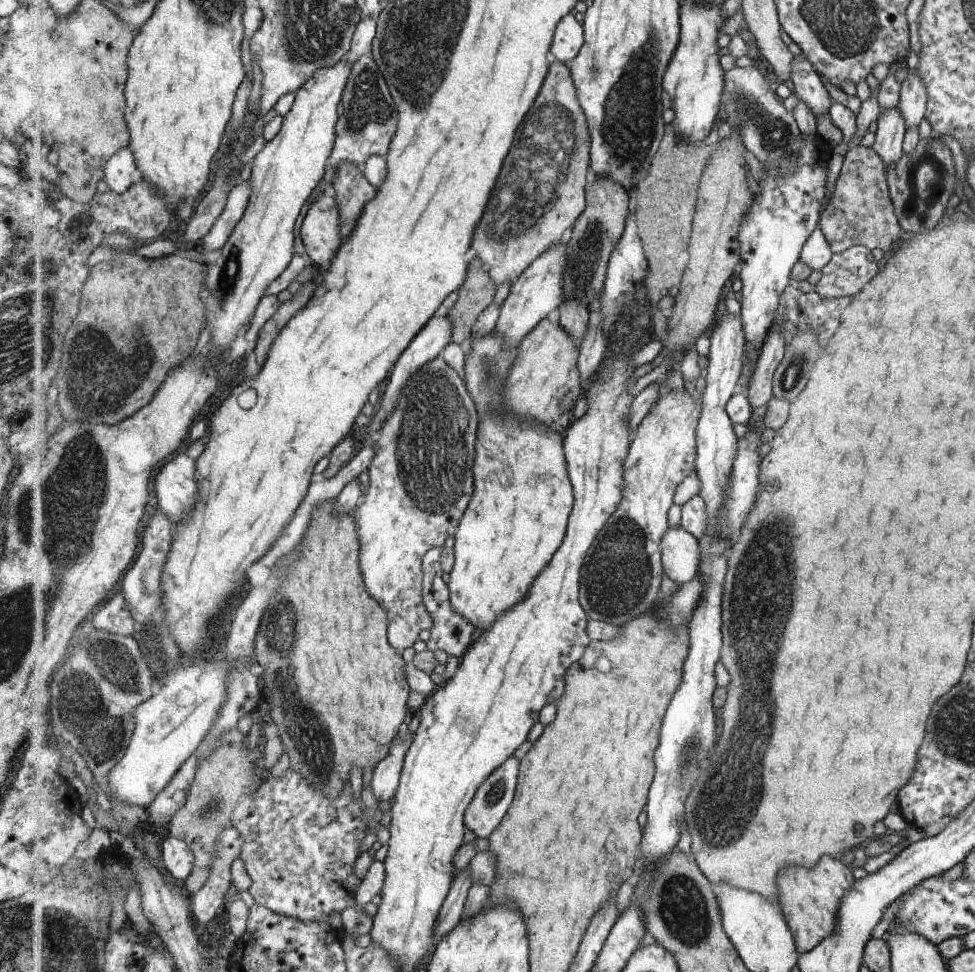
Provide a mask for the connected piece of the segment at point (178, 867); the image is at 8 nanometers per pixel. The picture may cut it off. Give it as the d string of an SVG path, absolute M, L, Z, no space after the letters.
M173 836L161 839L160 847L166 869L174 878L185 883L195 869L192 847L184 839Z

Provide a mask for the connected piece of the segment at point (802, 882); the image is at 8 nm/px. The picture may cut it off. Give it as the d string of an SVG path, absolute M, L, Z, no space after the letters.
M821 858L821 866L807 870L807 868L793 868L793 870L785 870L785 874L781 874L781 904L783 911L790 927L795 936L799 953L808 952L815 949L826 937L829 937L838 922L838 915L845 896L856 886L855 876L853 876L853 867L845 866L843 862L835 860L835 858Z

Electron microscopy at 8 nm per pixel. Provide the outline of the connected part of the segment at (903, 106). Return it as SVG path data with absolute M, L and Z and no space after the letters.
M916 68L908 69L900 86L899 102L896 105L901 118L904 119L906 130L911 126L919 125L924 116L926 100L927 94L925 93L925 86L919 78L919 72Z

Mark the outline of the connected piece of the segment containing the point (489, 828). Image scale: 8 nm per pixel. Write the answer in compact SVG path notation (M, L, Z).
M513 756L504 766L495 770L477 790L464 817L466 829L476 837L489 839L491 834L501 825L515 796L519 774L519 759Z

